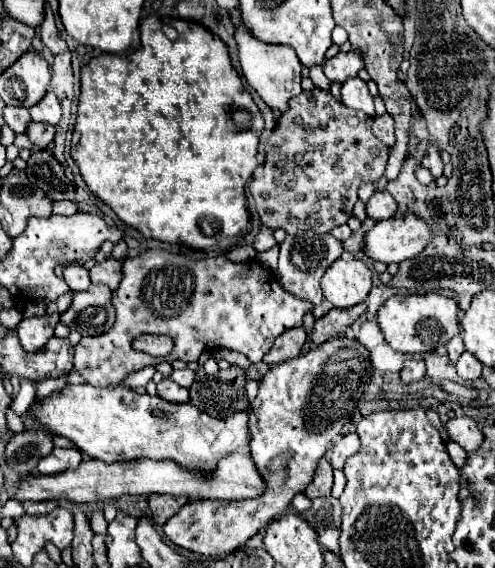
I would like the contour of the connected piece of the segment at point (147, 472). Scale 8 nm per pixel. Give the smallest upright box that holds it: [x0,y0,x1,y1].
[16,448,264,504]

